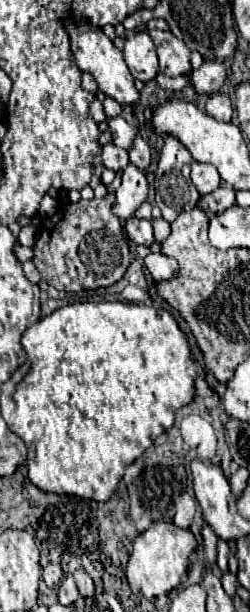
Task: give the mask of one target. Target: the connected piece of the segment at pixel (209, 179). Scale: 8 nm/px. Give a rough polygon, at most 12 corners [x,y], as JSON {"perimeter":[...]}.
{"perimeter":[[192,163],[192,183],[200,195],[220,187],[216,167]]}

